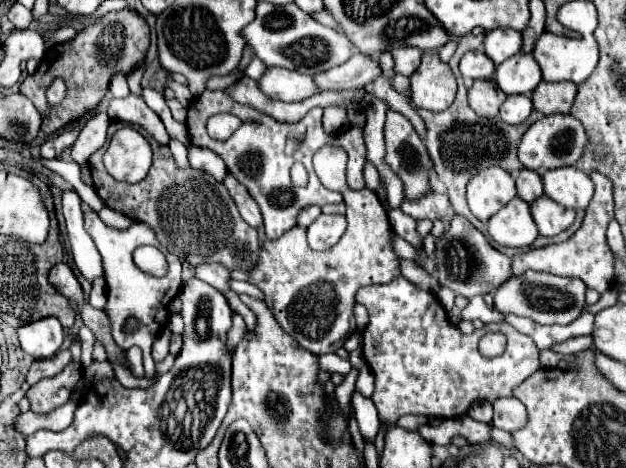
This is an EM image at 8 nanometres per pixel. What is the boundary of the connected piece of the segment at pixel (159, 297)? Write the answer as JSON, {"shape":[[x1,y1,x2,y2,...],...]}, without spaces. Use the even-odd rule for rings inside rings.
{"shape":[[85,211,85,229,91,235,91,239,95,241,101,259,103,259,103,269,105,269,105,281,107,281,107,305,105,305,105,313,109,317,111,323,111,335,115,339,115,343,123,349,129,349,133,345,137,345,143,351,143,367,145,367,145,377,153,377,155,375,155,363,151,361,151,345,153,339,157,337,157,333,167,325,169,321,169,301,179,293,181,289,181,261,165,251,165,247,159,243,159,239,155,237,153,229,149,229,149,225,141,223,141,221,133,221,131,227,127,229,111,229,107,225,101,223,101,219,97,217,95,211],[141,245,153,245,157,249,161,249,169,261,169,271,165,277,157,279,153,275,143,273,141,269,135,267,133,263,133,251],[127,317,135,317,141,327,133,333,133,335,125,335,121,331,121,327,125,325]]}

